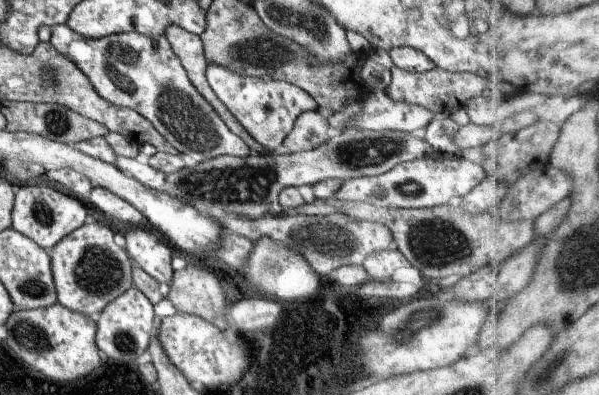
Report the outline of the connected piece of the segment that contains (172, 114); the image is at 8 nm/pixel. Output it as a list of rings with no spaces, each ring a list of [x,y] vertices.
[[[55,24],[50,42],[89,78],[95,91],[113,105],[135,109],[187,160],[198,163],[219,156],[249,156],[247,144],[235,135],[213,106],[197,91],[165,36],[152,40],[137,32],[97,39],[83,37],[65,24]]]

